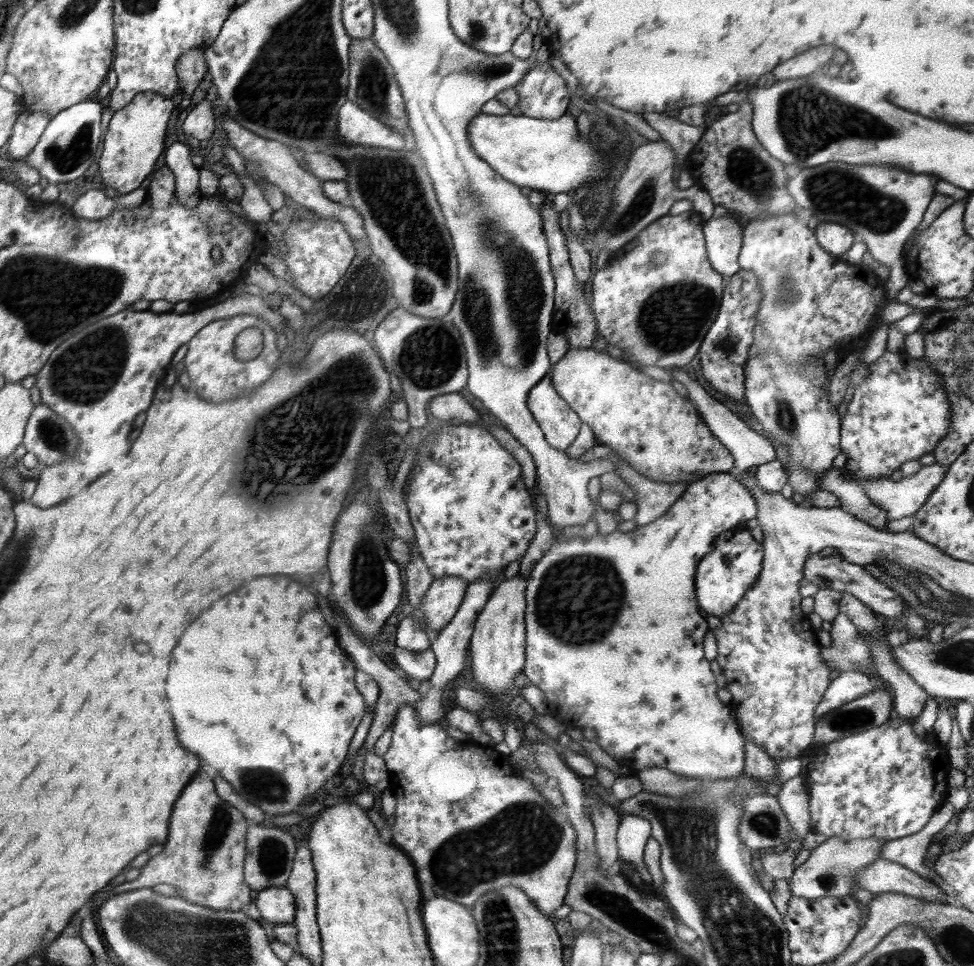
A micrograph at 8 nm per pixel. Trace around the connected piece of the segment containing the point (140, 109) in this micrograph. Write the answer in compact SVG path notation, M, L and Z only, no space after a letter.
M152 92L136 93L124 108L117 110L104 134L104 147L98 159L98 172L104 184L118 194L140 188L154 172L158 157L163 155L168 121L175 106L171 98Z

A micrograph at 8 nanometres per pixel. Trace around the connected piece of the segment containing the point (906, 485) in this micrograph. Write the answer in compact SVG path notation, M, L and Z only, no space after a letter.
M940 464L924 465L918 473L914 473L910 476L903 476L898 482L890 478L878 477L868 479L860 479L856 477L854 473L848 471L846 468L842 468L842 476L846 478L849 484L858 486L864 494L868 496L869 502L880 506L889 520L900 520L900 518L908 518L922 507L924 502L931 496L932 490L936 489L936 486L943 482L944 473L948 471L948 466L940 466Z

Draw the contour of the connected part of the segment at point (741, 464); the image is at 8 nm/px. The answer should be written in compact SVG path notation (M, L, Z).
M675 367L674 369L668 369L668 371L672 373L673 379L678 381L678 384L686 387L688 400L693 402L695 410L700 414L710 433L716 436L726 446L726 450L735 458L734 466L730 470L731 475L734 476L734 480L740 482L742 472L751 466L760 466L761 464L766 464L766 462L772 462L772 460L777 459L776 447L772 445L772 442L766 436L755 432L739 416L733 414L728 407L714 399L696 380L689 378L688 374L683 372L682 368Z

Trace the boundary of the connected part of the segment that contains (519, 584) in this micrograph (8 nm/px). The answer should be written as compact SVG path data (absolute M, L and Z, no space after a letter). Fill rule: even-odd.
M519 573L502 581L493 590L477 616L470 639L469 650L474 680L480 684L482 690L496 698L514 688L514 678L523 672L525 666L526 585L528 578Z

